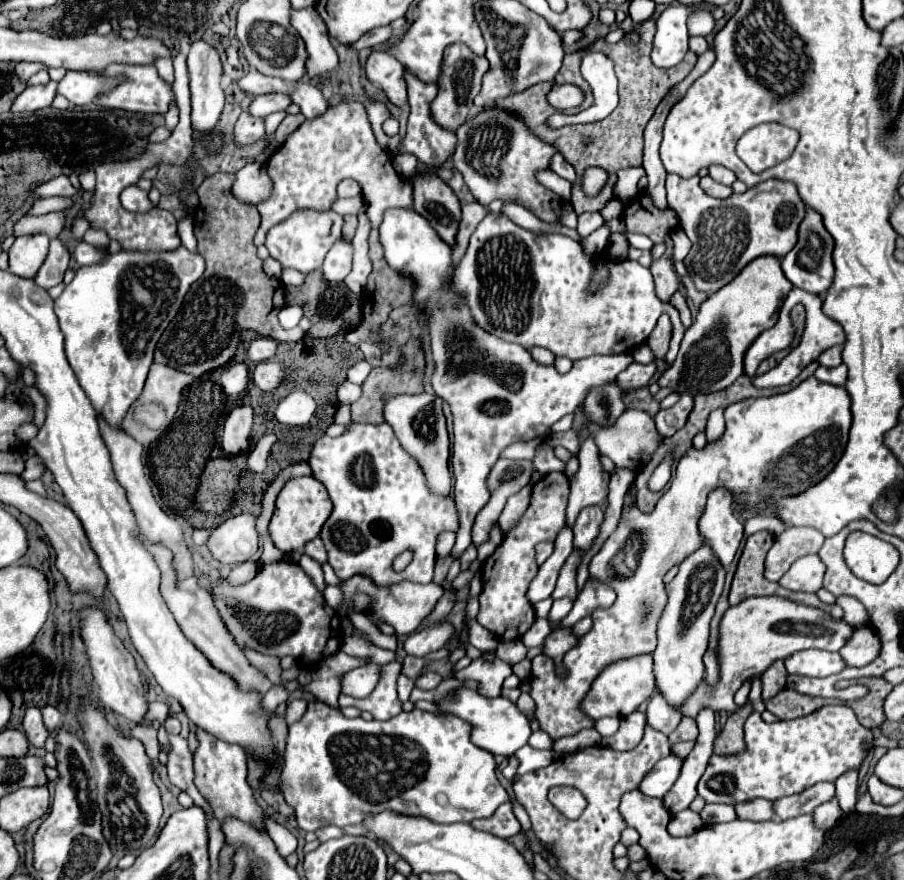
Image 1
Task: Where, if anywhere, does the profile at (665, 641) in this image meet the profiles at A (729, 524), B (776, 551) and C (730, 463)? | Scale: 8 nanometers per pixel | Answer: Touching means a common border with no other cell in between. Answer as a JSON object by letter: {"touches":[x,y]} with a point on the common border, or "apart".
{"A":{"touches":[715,555]},"B":"apart","C":{"touches":[660,616]}}

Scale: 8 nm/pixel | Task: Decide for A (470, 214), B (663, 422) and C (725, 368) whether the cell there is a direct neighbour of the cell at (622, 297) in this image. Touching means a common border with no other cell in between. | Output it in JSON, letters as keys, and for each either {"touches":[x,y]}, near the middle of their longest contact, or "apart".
{"A":{"touches":[469,239]},"B":"apart","C":{"touches":[679,347]}}

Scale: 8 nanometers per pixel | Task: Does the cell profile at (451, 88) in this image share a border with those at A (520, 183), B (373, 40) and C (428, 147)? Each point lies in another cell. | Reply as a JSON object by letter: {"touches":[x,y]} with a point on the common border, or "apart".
{"A":{"touches":[464,122]},"B":"apart","C":{"touches":[432,117]}}

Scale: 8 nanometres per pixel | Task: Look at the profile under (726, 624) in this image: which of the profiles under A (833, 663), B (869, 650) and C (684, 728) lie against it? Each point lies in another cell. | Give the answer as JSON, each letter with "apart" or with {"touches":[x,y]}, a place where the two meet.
{"A":{"touches":[810,648]},"B":{"touches":[847,641]},"C":{"touches":[689,717]}}

